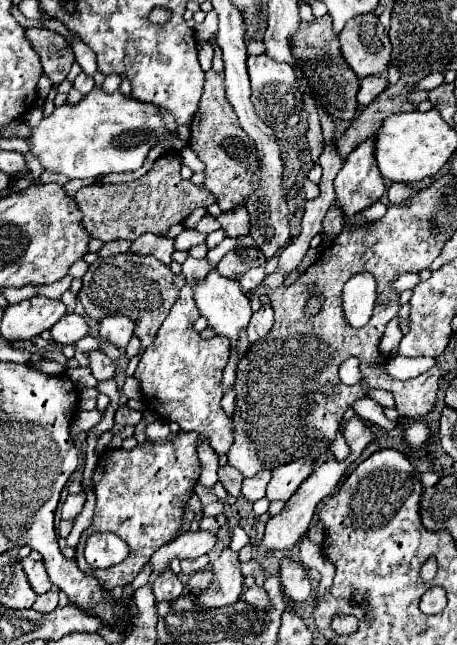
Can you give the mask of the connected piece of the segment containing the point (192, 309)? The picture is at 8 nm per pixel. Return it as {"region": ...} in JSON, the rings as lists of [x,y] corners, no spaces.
{"region":[[[188,257],[182,265],[186,285],[180,291],[172,311],[164,319],[154,343],[144,351],[134,377],[140,381],[142,395],[148,407],[166,421],[176,421],[182,431],[196,431],[204,435],[218,455],[228,453],[232,437],[232,419],[226,417],[220,399],[222,399],[222,371],[228,363],[230,349],[228,341],[222,337],[200,339],[192,329],[194,319],[198,319],[198,307],[194,303],[194,279],[204,279],[210,271],[206,259]]]}

